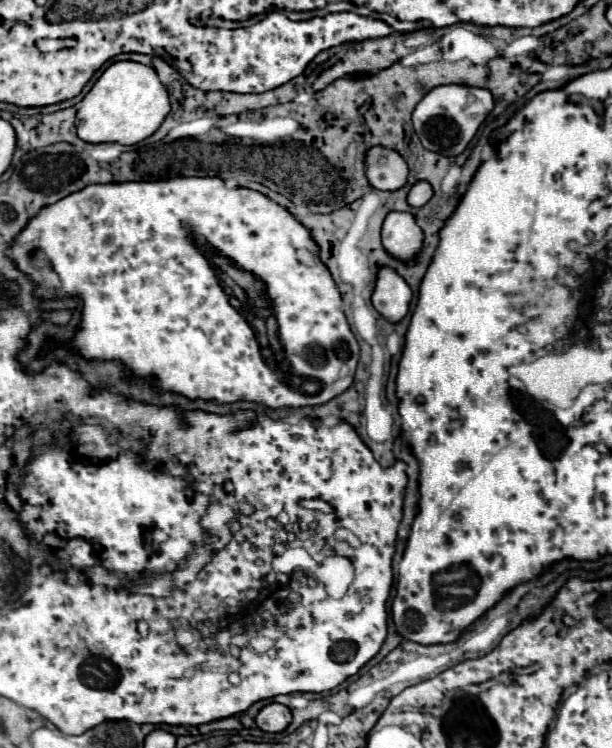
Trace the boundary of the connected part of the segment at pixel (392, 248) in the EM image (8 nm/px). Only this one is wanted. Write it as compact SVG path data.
M390 212L382 226L382 244L396 258L412 258L414 250L418 250L418 246L422 246L422 230L416 226L414 216L408 212Z

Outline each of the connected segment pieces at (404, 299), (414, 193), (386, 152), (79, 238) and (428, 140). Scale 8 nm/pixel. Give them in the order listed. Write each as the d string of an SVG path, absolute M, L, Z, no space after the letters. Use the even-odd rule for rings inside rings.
M388 266L378 268L376 286L374 286L374 292L372 292L372 306L386 320L398 322L406 316L410 300L412 300L412 290L404 282L404 278Z
M416 182L408 192L408 204L414 208L424 206L432 198L432 186L428 182Z
M384 146L368 148L364 164L368 182L378 190L398 190L406 184L408 166L404 158L392 148Z
M218 176L204 178L162 178L154 182L110 182L110 184L90 184L66 198L42 206L36 216L32 216L26 228L14 238L10 246L10 260L16 268L34 282L34 298L50 300L50 292L40 292L40 266L44 264L58 276L58 292L52 292L52 300L58 298L82 298L82 320L74 338L68 342L68 352L74 352L86 360L118 360L124 366L128 378L142 378L152 390L174 392L186 396L188 400L206 400L214 404L232 402L256 402L272 410L280 408L302 408L320 406L328 400L340 396L354 380L354 370L358 364L358 342L348 326L346 314L342 312L342 296L332 280L330 270L318 258L320 248L314 242L310 230L302 226L284 206L276 204L268 196L250 188L228 188ZM38 240L36 258L34 250L24 254L24 244ZM314 260L312 266L304 262Z
M466 84L436 86L416 104L412 112L414 130L424 148L444 156L456 156L464 152L464 148L474 138L476 130L480 128L482 120L492 110L492 106L494 106L492 94L484 88L466 86Z

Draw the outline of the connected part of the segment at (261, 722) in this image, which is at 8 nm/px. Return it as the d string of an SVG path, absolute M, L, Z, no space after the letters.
M276 702L266 704L256 716L256 724L264 732L282 732L282 730L286 730L286 726L290 722L292 722L290 710L282 704L276 704Z

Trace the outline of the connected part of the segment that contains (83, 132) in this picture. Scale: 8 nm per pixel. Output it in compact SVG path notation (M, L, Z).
M114 62L78 104L76 130L78 138L90 144L138 144L158 130L168 112L168 92L150 66L138 62Z

